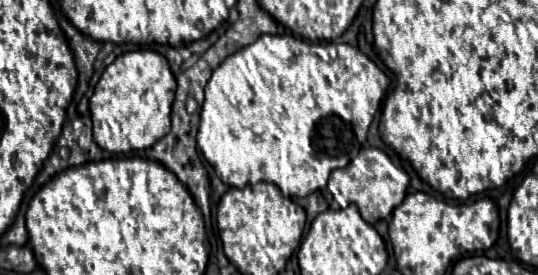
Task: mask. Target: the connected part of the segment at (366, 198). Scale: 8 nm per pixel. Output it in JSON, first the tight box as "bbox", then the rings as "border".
{"bbox":[327,148,410,224],"border":[[[362,148],[358,154],[360,156],[352,158],[346,168],[336,169],[332,172],[327,189],[341,209],[355,204],[368,224],[376,224],[378,220],[390,218],[392,210],[404,200],[410,178],[402,168],[396,168],[392,164],[392,160],[378,148]]]}

